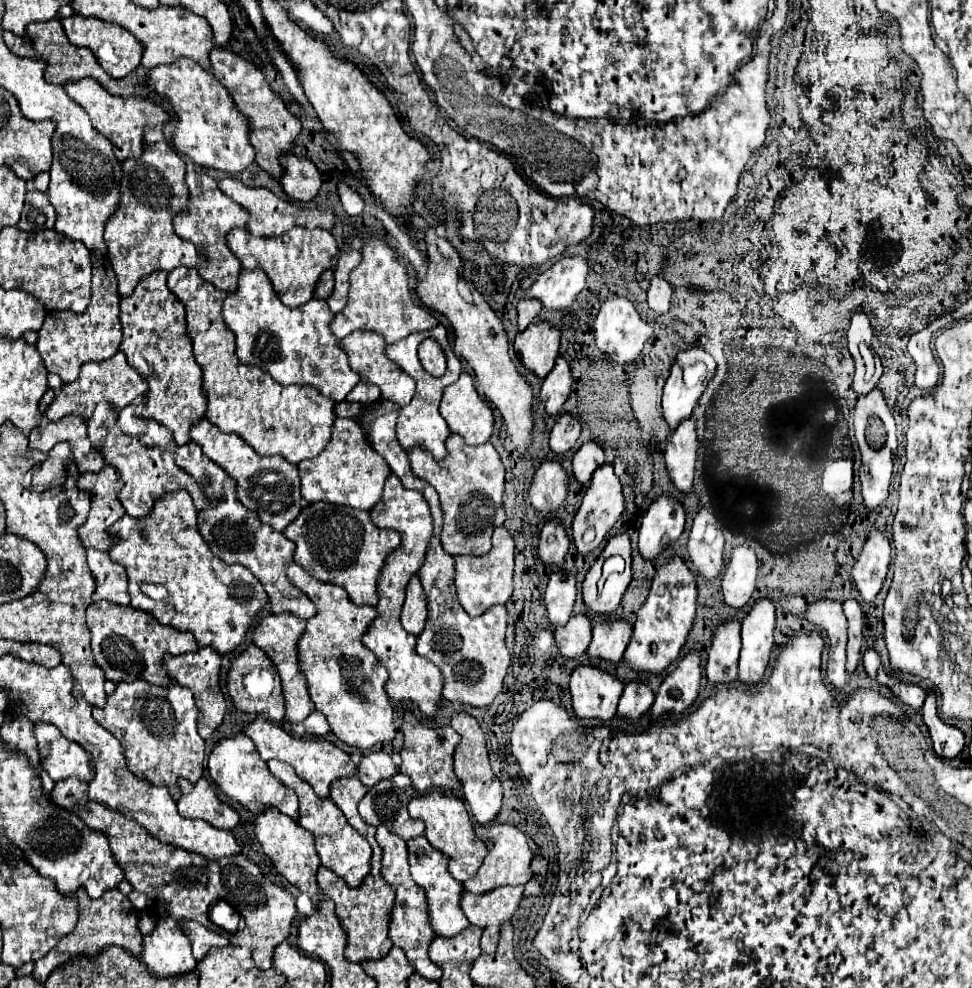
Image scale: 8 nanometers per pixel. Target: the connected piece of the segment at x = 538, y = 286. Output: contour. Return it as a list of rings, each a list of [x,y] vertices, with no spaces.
[[[563,257],[537,277],[527,297],[541,299],[547,309],[565,309],[585,287],[589,265],[583,257]]]

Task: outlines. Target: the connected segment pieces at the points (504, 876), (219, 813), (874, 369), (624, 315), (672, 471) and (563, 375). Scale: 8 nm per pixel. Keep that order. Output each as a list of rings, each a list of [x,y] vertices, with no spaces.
[[[499,823],[499,825],[475,825],[475,833],[479,835],[479,839],[487,845],[487,857],[483,861],[483,865],[479,867],[477,875],[467,879],[463,883],[465,891],[469,893],[489,893],[495,887],[503,887],[503,885],[525,885],[533,873],[531,873],[531,861],[533,861],[533,851],[527,845],[527,835],[523,831],[519,831],[515,825],[507,825],[507,823]]]
[[[185,779],[179,781],[183,797],[177,803],[177,809],[187,819],[203,819],[217,829],[233,829],[239,823],[239,813],[223,803],[211,789],[207,779],[199,779],[195,785]]]
[[[855,313],[849,321],[847,329],[847,349],[855,361],[855,377],[853,377],[853,391],[857,395],[865,395],[873,387],[883,373],[881,361],[871,349],[873,329],[865,313]]]
[[[611,295],[601,303],[601,309],[595,319],[595,337],[597,337],[597,347],[607,353],[613,361],[617,363],[631,363],[639,357],[645,341],[653,335],[651,325],[647,325],[633,303],[627,297]]]
[[[695,417],[683,419],[675,431],[667,437],[667,471],[671,481],[681,493],[689,493],[693,487],[693,471],[697,461],[699,441],[695,431]]]
[[[557,357],[553,371],[545,377],[541,387],[541,403],[545,405],[549,415],[557,415],[561,405],[567,401],[569,391],[573,385],[573,375],[569,369],[569,363],[563,357]]]

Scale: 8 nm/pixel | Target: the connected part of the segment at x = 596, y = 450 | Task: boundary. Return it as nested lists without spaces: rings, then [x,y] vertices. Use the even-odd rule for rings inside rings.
[[[589,441],[589,443],[581,445],[579,451],[573,457],[573,475],[577,477],[579,483],[585,485],[585,483],[589,483],[591,475],[595,473],[595,469],[599,465],[603,465],[603,463],[605,463],[603,449],[597,443]]]

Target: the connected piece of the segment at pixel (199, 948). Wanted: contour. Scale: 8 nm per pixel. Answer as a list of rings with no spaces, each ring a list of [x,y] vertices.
[[[195,921],[185,923],[183,931],[191,939],[193,955],[195,955],[197,961],[201,961],[209,953],[209,949],[213,949],[213,947],[227,947],[229,945],[227,937],[223,937],[223,935],[219,935],[219,933],[199,925],[199,923],[195,923]]]

